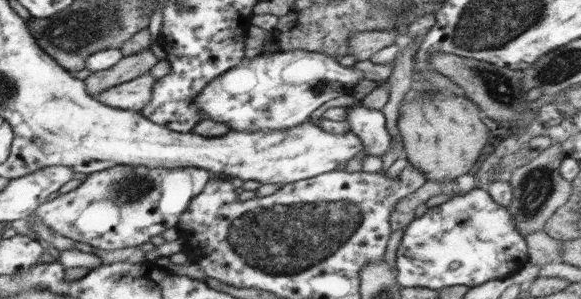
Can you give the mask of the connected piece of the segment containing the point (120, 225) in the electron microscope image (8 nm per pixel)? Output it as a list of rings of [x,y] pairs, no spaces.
[[[115,165],[113,169],[89,173],[77,189],[42,203],[33,214],[48,229],[74,242],[109,251],[135,247],[177,225],[179,216],[208,181],[206,169]]]

